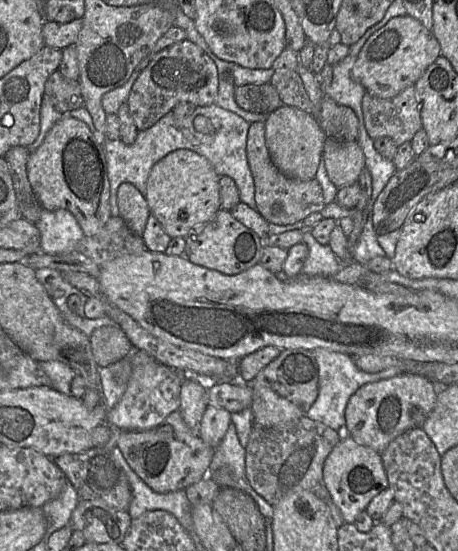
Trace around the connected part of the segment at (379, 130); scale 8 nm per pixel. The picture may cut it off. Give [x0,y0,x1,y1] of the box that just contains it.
[362,85,422,146]

